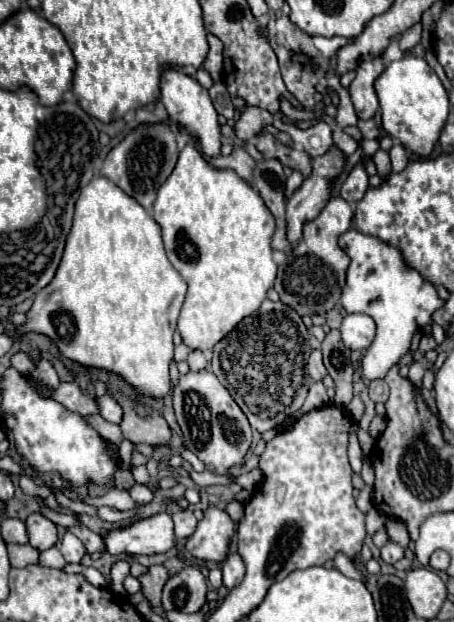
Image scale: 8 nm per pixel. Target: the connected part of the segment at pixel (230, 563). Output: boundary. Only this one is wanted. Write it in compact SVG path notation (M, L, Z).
M233 552L227 556L227 560L223 562L223 584L227 588L237 586L245 576L245 564L243 558L239 556L239 552Z

